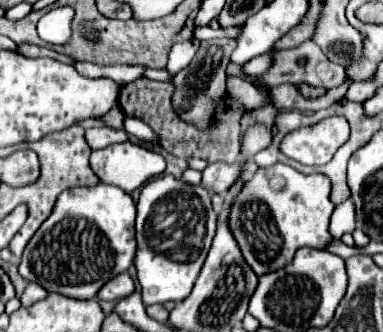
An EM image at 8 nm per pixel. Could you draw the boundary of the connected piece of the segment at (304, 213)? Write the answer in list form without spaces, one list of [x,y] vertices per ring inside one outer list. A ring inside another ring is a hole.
[[[289,165],[257,169],[231,209],[231,231],[243,249],[243,257],[257,275],[283,269],[293,261],[299,247],[325,249],[333,241],[329,233],[329,217],[335,205],[329,199],[329,191],[331,183],[321,173],[303,175]],[[257,237],[259,247],[255,241]]]

